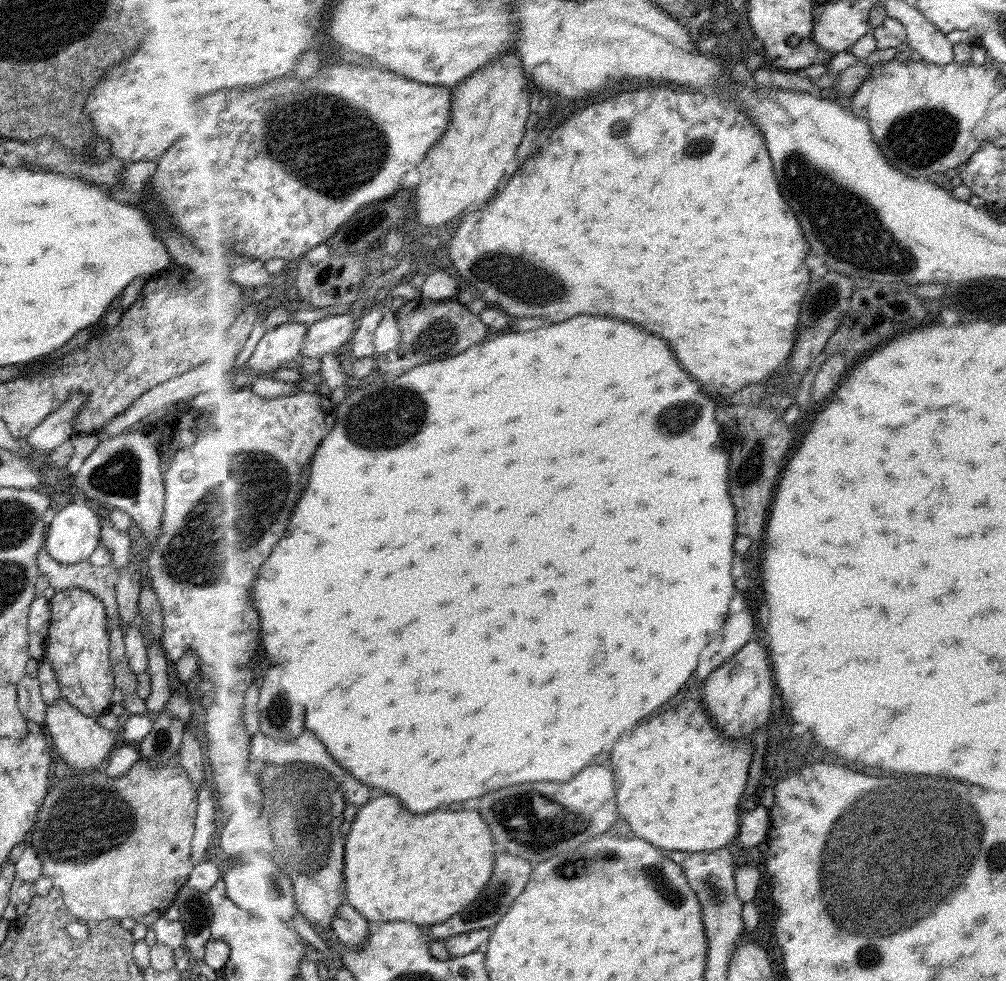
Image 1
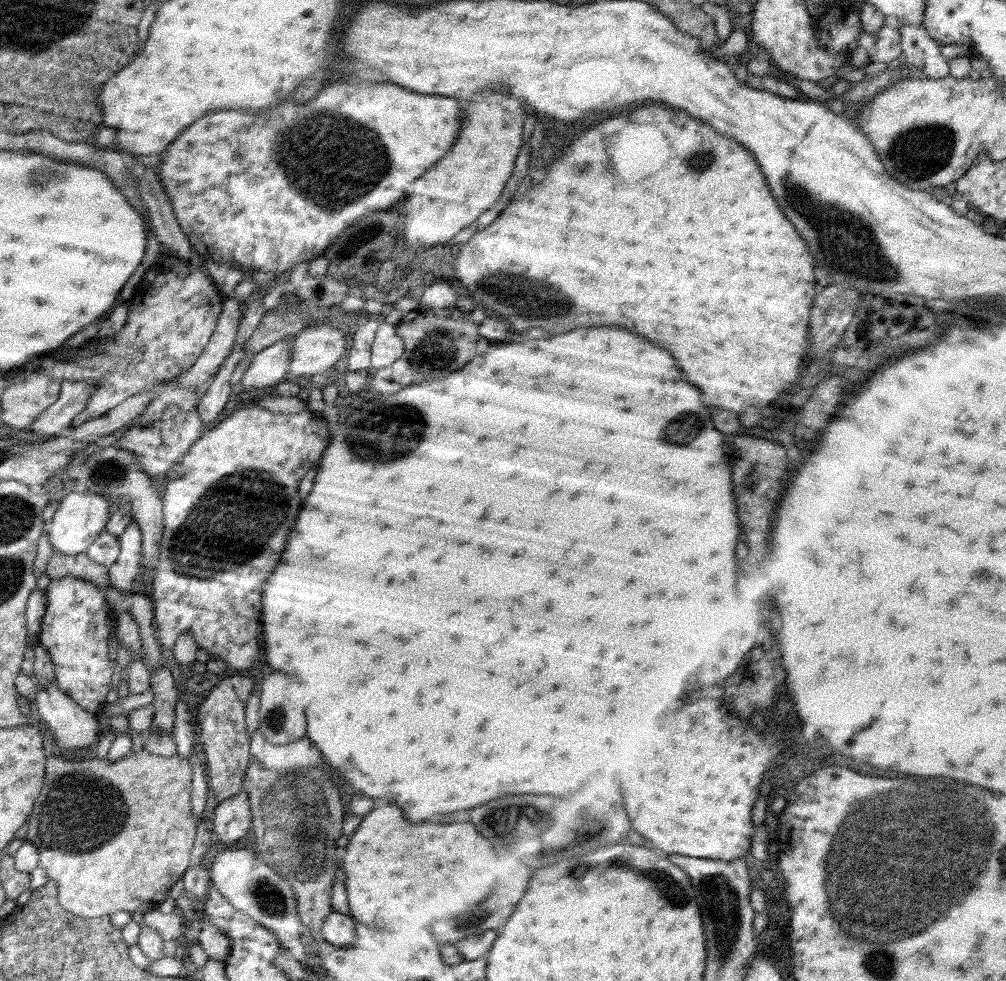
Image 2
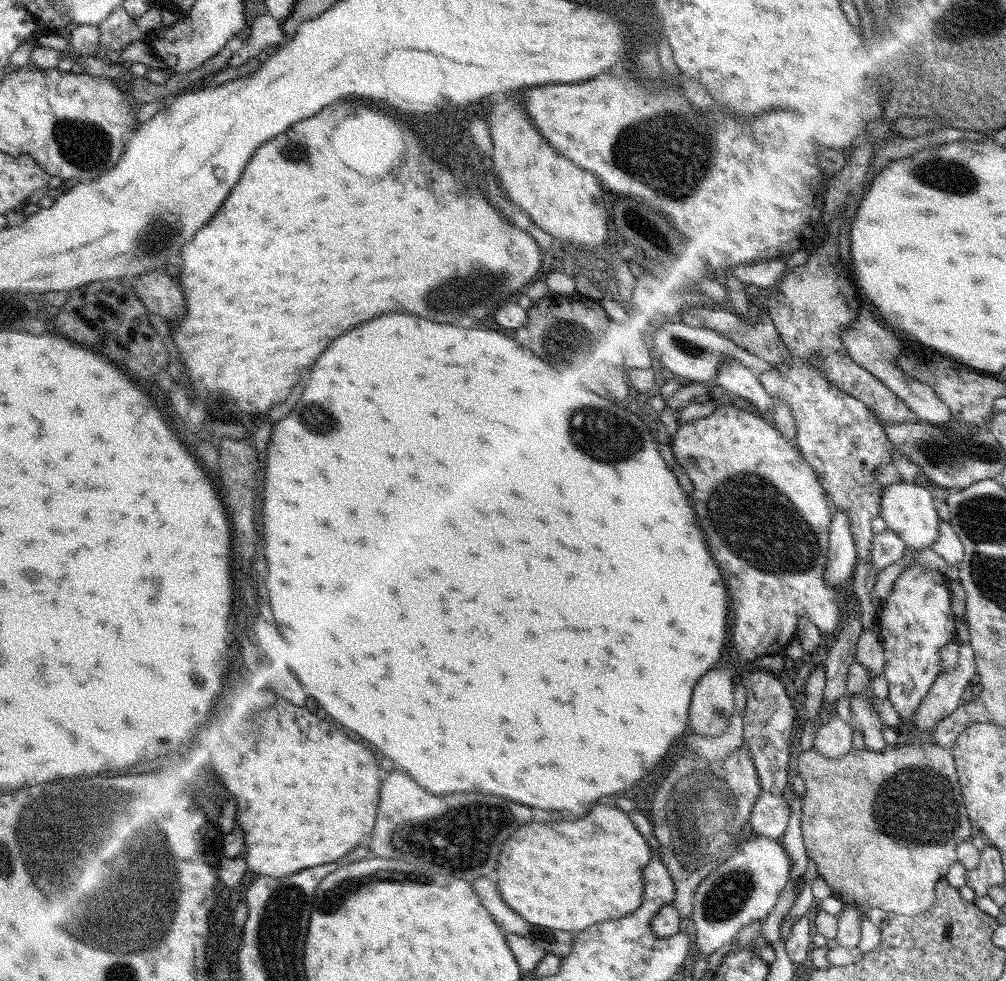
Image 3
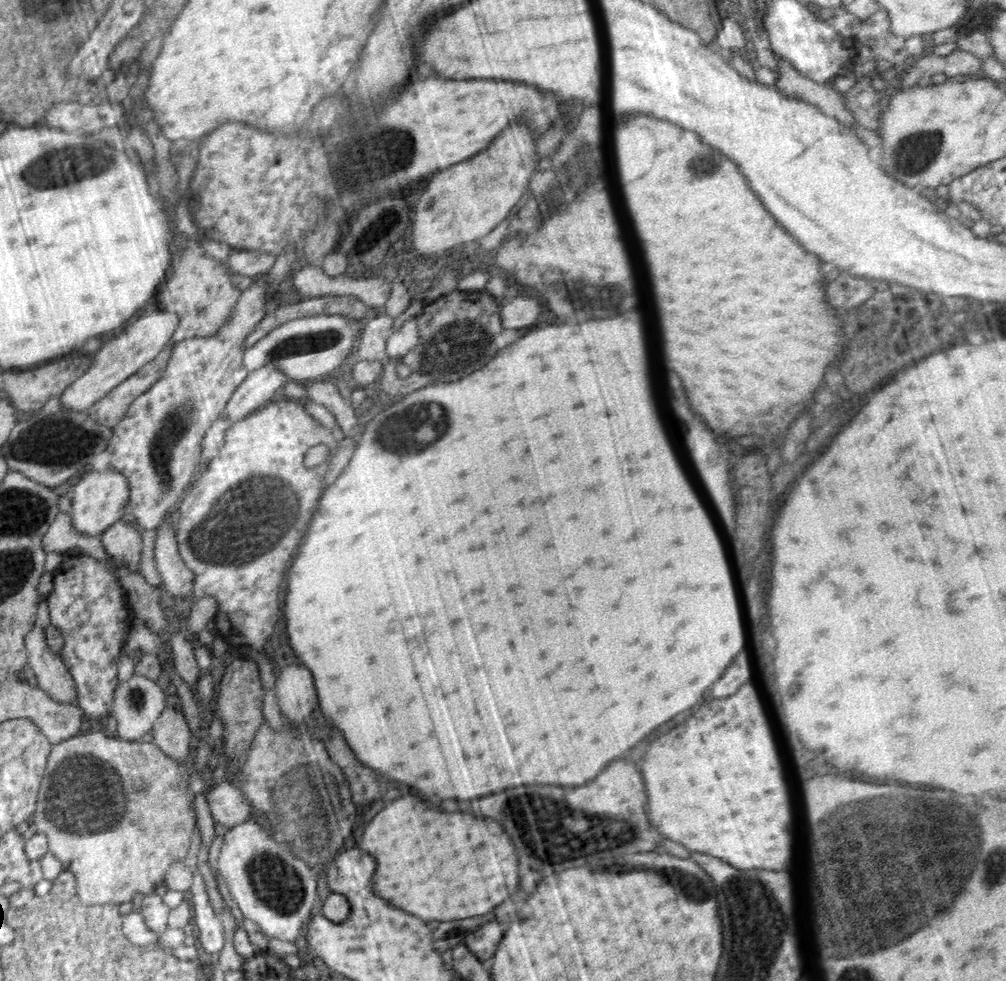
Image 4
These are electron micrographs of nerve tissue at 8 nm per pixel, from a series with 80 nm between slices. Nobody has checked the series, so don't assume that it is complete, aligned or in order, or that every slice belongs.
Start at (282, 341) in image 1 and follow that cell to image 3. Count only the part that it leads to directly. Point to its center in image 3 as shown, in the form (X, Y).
(733, 377)

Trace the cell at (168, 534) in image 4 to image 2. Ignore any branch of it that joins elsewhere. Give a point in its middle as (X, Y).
(113, 473)

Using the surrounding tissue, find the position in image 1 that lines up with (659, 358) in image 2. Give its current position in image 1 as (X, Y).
(663, 344)

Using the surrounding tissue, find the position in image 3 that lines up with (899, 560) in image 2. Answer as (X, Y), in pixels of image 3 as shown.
(116, 560)

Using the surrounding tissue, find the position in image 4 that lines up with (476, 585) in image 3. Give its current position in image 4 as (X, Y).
(535, 577)

